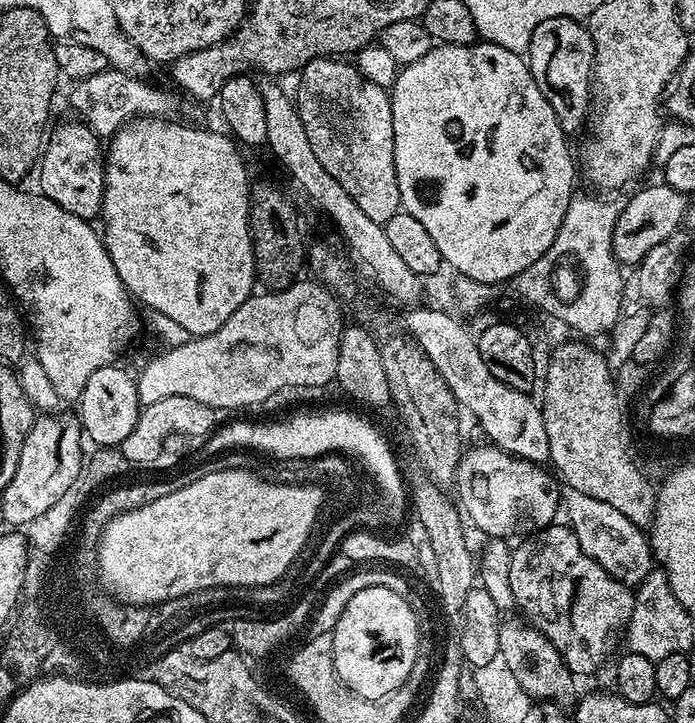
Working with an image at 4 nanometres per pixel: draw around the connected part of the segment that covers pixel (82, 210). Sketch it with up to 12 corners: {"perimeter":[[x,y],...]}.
{"perimeter":[[79,118],[47,133],[39,191],[92,222],[106,152]]}

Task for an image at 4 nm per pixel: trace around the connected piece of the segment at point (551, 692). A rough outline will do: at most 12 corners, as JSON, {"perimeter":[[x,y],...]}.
{"perimeter":[[523,619],[500,625],[499,659],[533,701],[575,705],[562,654]]}

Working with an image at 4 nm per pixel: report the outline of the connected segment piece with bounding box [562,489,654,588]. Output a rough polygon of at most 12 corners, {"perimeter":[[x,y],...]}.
{"perimeter":[[562,496],[579,545],[616,580],[638,586],[651,541],[614,506]]}

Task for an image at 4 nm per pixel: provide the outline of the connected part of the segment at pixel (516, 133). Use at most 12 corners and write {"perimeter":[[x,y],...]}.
{"perimeter":[[437,43],[390,95],[401,209],[493,286],[577,191],[527,59]]}

